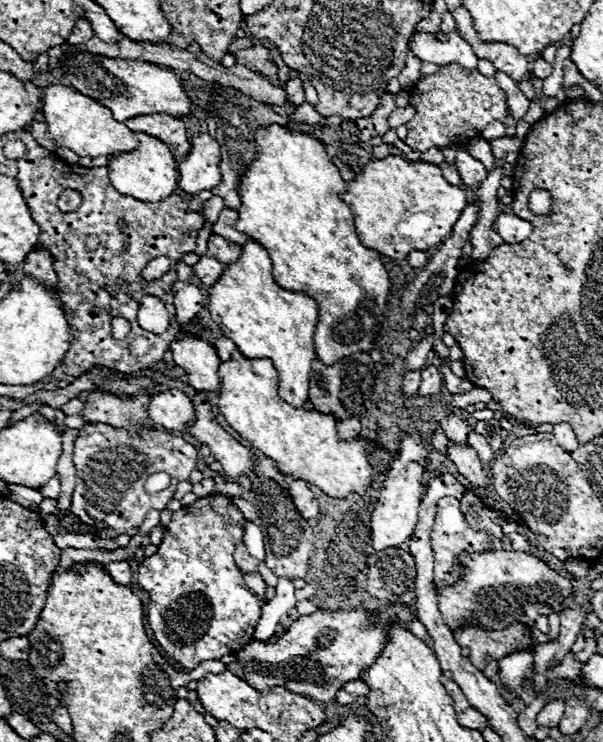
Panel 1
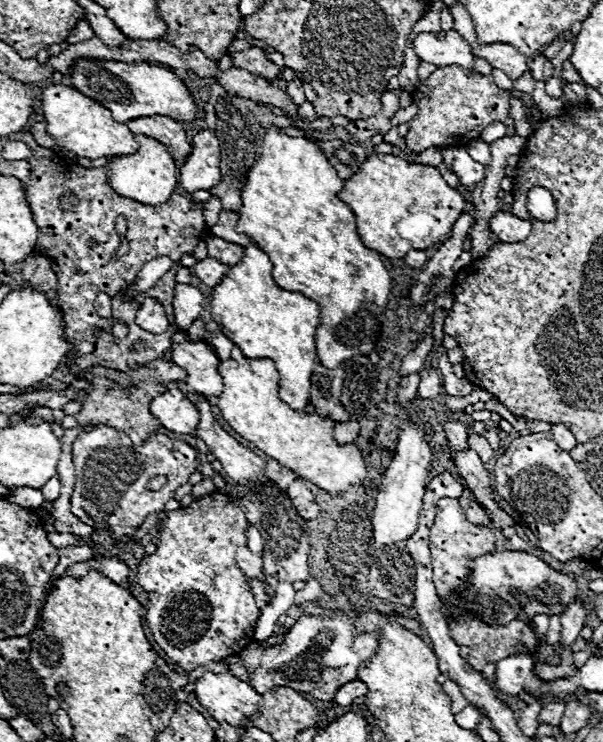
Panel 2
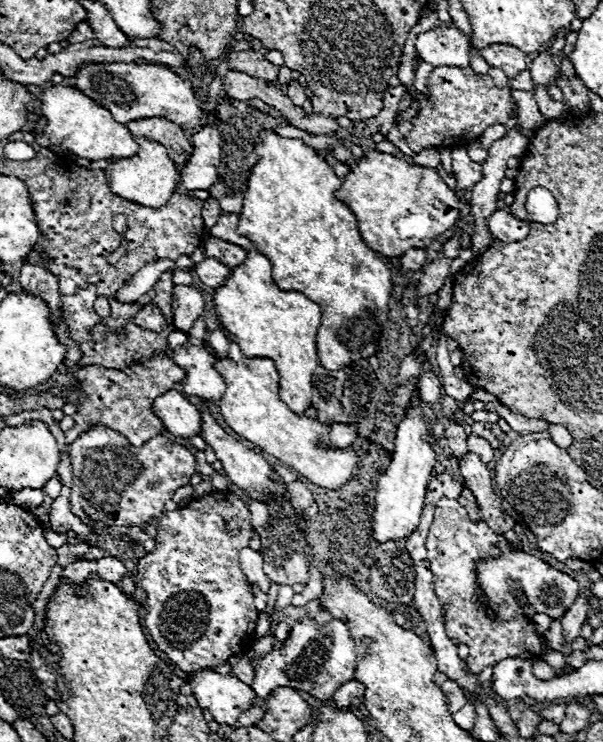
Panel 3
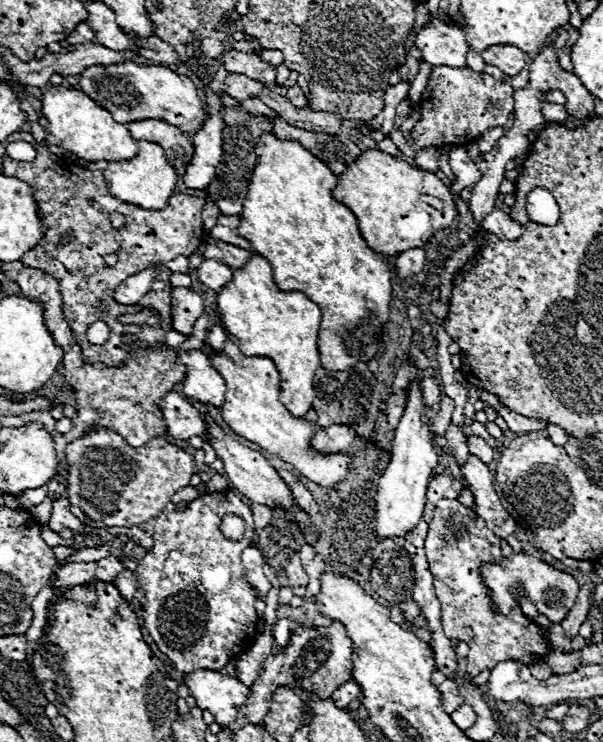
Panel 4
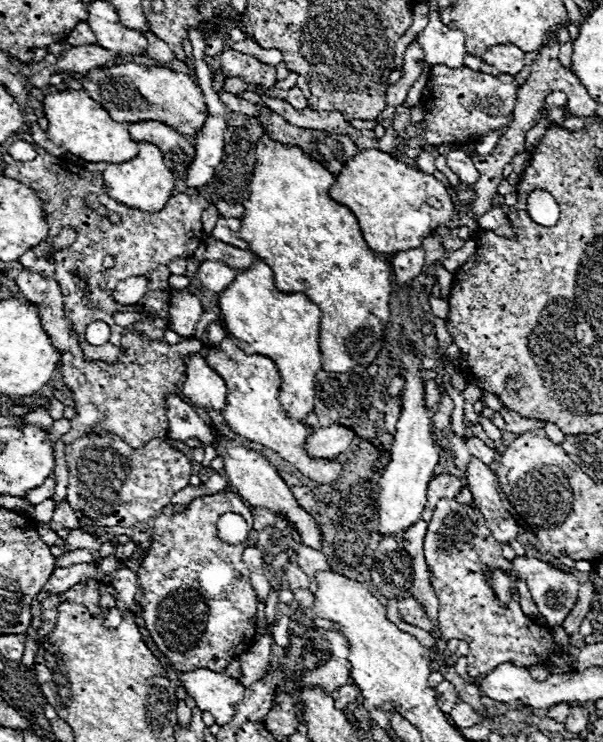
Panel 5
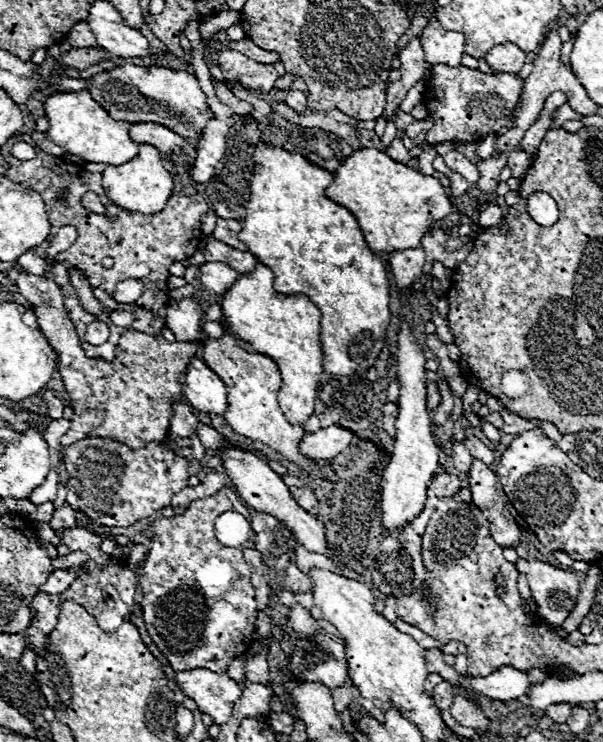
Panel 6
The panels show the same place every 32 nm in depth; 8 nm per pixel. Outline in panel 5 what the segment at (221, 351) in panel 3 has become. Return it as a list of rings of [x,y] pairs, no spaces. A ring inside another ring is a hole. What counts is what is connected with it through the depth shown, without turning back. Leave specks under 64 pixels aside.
[[[212,322],[208,328],[206,328],[206,342],[210,344],[222,344],[222,340],[226,338],[226,330],[222,328],[220,322]]]

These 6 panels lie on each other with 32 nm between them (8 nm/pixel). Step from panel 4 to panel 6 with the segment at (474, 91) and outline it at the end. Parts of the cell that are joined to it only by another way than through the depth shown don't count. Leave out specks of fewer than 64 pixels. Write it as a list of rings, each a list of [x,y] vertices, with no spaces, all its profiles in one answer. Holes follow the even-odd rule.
[[[432,66],[422,102],[426,104],[428,116],[434,120],[434,126],[422,136],[424,142],[476,142],[478,138],[490,132],[502,134],[514,122],[514,110],[518,104],[520,90],[522,80],[518,80],[514,74],[484,74],[466,66]]]

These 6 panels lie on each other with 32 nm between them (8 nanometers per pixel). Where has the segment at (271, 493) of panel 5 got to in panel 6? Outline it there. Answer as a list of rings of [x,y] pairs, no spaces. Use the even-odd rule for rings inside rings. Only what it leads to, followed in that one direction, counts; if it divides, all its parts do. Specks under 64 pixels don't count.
[[[234,444],[220,448],[220,452],[224,454],[224,468],[226,474],[232,480],[234,490],[238,492],[238,496],[242,496],[242,500],[254,508],[254,510],[262,510],[272,514],[274,518],[278,518],[280,522],[286,524],[286,528],[290,528],[296,534],[296,540],[308,548],[310,552],[318,552],[318,554],[326,554],[326,536],[324,536],[324,526],[322,522],[318,522],[314,516],[310,516],[306,510],[302,510],[296,500],[292,498],[288,486],[282,482],[282,478],[268,466],[268,462],[258,456],[256,452],[248,452],[244,448],[238,448]]]

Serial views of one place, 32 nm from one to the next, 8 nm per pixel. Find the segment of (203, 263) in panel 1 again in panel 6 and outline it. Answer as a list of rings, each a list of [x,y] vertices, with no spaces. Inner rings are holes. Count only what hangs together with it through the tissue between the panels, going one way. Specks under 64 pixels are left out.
[[[204,262],[198,272],[200,282],[216,294],[224,294],[238,278],[238,272],[222,262]]]

